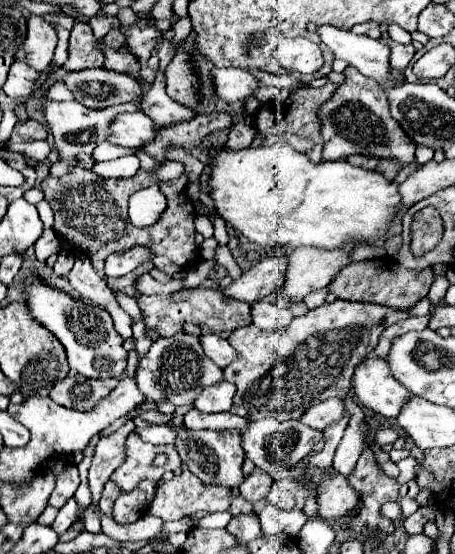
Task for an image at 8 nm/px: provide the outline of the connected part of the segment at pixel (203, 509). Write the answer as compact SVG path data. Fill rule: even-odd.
M182 469L180 473L176 473L174 479L160 483L160 489L156 491L152 507L148 509L148 513L162 517L164 521L182 519L182 517L194 515L194 513L196 513L196 517L204 517L214 511L230 511L232 515L248 515L248 513L254 513L254 505L248 503L244 497L232 497L230 489L204 487L200 483L200 479L196 475L192 475L188 469Z

